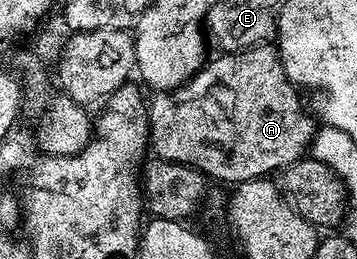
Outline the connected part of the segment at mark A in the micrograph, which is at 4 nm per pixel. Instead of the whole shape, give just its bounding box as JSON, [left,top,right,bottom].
[150,43,318,183]

